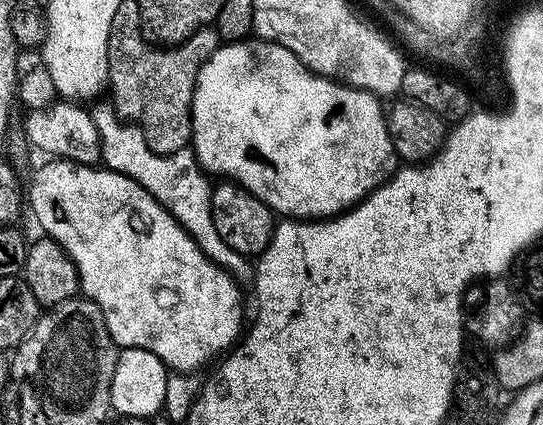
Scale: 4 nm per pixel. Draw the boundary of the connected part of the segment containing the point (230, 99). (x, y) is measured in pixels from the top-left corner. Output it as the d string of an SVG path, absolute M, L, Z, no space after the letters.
M248 38L234 42L220 43L219 49L212 54L201 66L195 83L195 93L191 103L191 143L199 167L215 178L226 178L228 181L241 185L249 190L261 202L265 202L283 218L296 220L318 220L340 215L348 208L354 208L363 200L391 179L397 168L397 153L387 132L387 120L384 116L384 105L380 97L373 92L366 92L364 88L352 88L349 84L340 84L337 80L329 80L326 76L318 76L295 57L285 46L274 40Z

